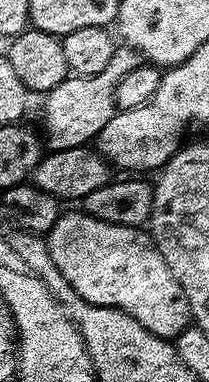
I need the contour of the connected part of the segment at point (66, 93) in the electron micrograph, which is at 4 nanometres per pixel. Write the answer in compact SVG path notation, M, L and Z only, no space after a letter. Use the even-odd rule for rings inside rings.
M117 46L114 57L110 57L110 65L100 67L94 75L83 74L69 77L61 81L53 91L47 92L44 103L44 127L52 134L53 151L65 151L91 144L97 133L110 121L118 108L116 106L116 86L126 76L140 66L142 56L133 47Z

